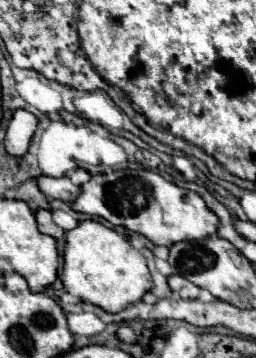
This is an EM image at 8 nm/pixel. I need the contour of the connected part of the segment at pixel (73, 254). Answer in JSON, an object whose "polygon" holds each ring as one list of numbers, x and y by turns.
{"polygon":[[84,220,74,230,66,232,64,272,60,280,64,290,72,296,112,314,136,304,148,290,152,290,146,258,128,244,126,236,96,220]]}

